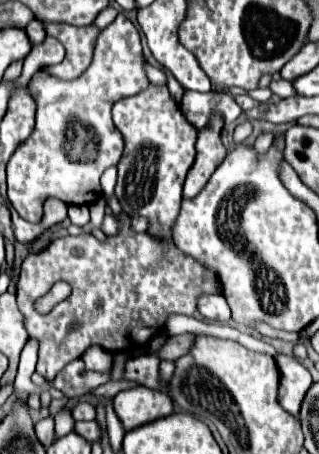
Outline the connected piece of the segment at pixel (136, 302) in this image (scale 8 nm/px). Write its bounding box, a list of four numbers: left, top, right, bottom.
[18,212,222,380]

